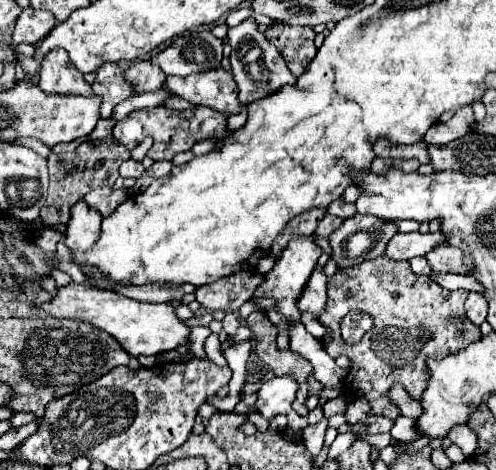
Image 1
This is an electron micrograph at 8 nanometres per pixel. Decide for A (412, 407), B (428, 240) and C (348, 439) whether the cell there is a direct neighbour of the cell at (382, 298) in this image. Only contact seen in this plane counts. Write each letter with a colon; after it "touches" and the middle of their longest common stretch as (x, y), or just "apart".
A: touches (404, 392)
B: touches (395, 258)
C: apart

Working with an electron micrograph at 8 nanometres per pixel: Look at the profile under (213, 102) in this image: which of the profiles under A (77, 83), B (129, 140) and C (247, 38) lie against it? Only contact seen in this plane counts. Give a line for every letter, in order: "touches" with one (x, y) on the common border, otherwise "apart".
A: apart
B: touches (212, 109)
C: touches (236, 87)

